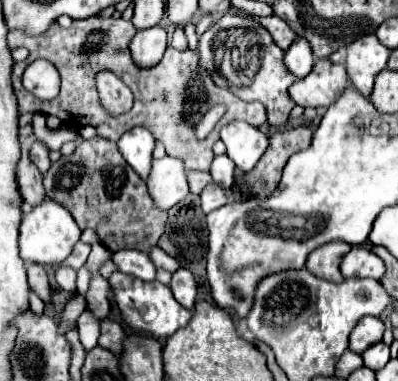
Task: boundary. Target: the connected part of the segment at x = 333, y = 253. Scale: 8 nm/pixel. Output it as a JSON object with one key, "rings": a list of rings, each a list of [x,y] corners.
{"rings":[[[343,241],[325,243],[325,245],[317,247],[317,249],[307,257],[305,267],[307,267],[315,277],[321,277],[321,279],[339,283],[339,281],[343,279],[343,275],[341,275],[341,271],[339,271],[339,263],[341,263],[343,255],[349,253],[349,249],[351,249],[351,245],[347,245],[347,243],[343,243]]]}

